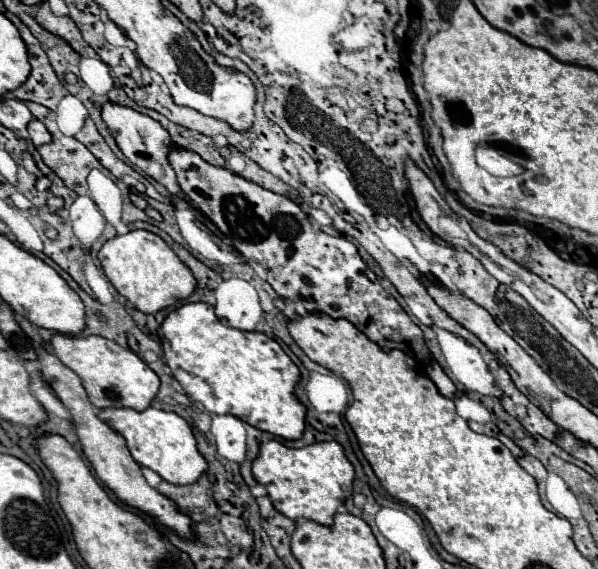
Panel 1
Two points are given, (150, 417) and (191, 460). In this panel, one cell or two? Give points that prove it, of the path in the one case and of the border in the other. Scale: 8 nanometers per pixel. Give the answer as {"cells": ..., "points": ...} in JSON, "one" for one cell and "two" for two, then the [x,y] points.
{"cells":"one","points":[[166,422],[188,445]]}

